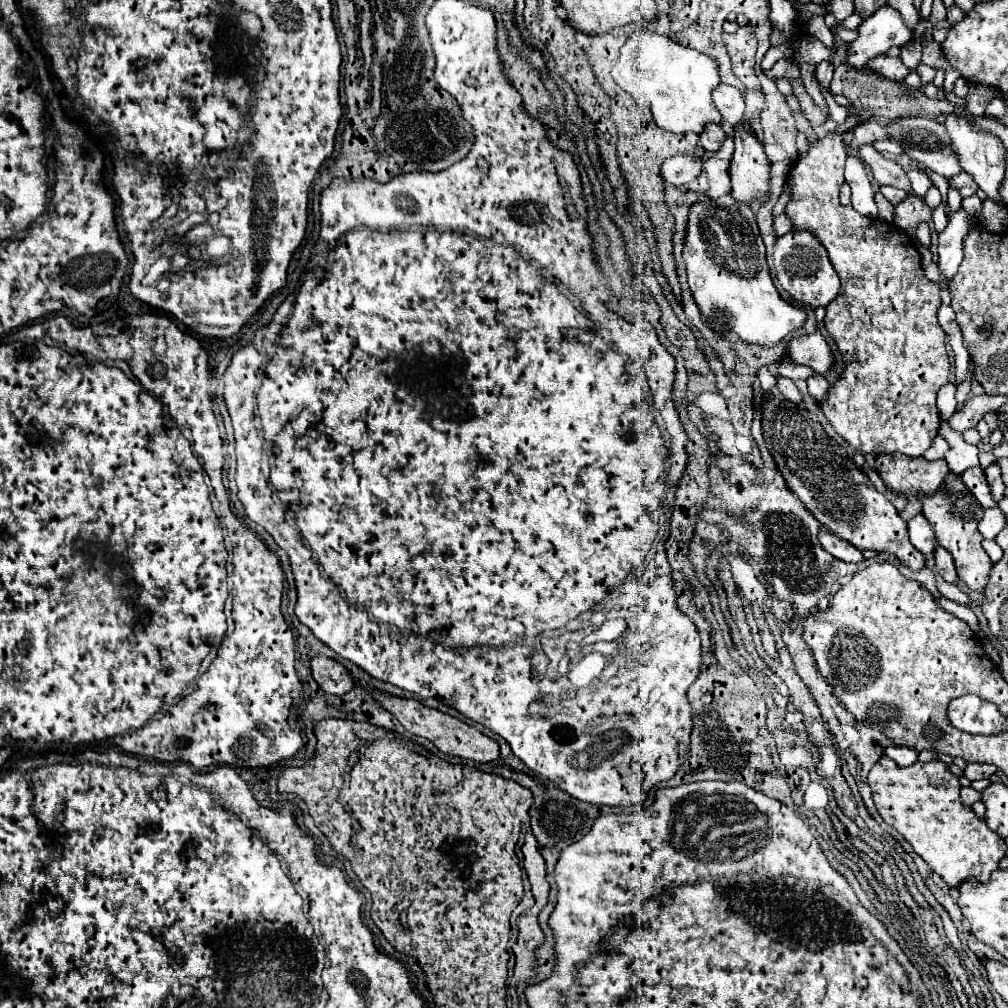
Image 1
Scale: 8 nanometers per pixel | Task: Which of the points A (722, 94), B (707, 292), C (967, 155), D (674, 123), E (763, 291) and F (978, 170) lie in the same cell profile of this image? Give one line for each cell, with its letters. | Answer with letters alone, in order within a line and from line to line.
A
B E
C F
D

